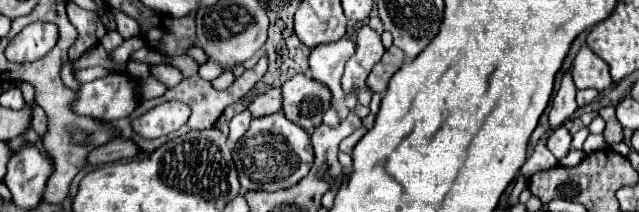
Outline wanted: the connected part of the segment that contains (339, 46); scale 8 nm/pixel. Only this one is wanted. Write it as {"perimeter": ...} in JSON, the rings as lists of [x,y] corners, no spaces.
{"perimeter":[[[339,39],[333,43],[325,43],[325,45],[317,45],[311,49],[309,53],[309,69],[311,69],[311,77],[319,83],[323,83],[331,95],[333,95],[333,103],[337,103],[337,107],[333,107],[337,111],[337,115],[343,119],[349,111],[345,107],[343,101],[343,89],[339,85],[341,73],[345,63],[349,61],[349,57],[353,55],[353,41],[349,39]]]}

